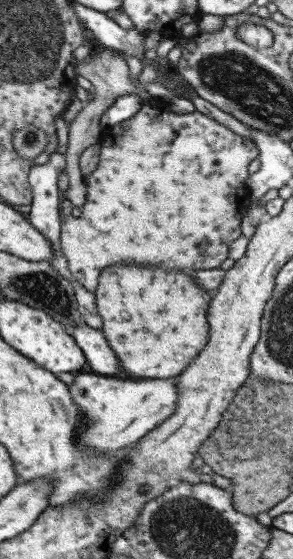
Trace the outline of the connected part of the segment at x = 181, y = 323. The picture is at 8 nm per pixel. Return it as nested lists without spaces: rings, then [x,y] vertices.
[[[105,267],[99,275],[95,289],[95,301],[103,329],[111,349],[123,363],[123,371],[131,377],[143,379],[166,379],[179,376],[199,355],[209,339],[207,310],[212,293],[205,291],[193,277],[179,271],[161,271],[157,267]]]

